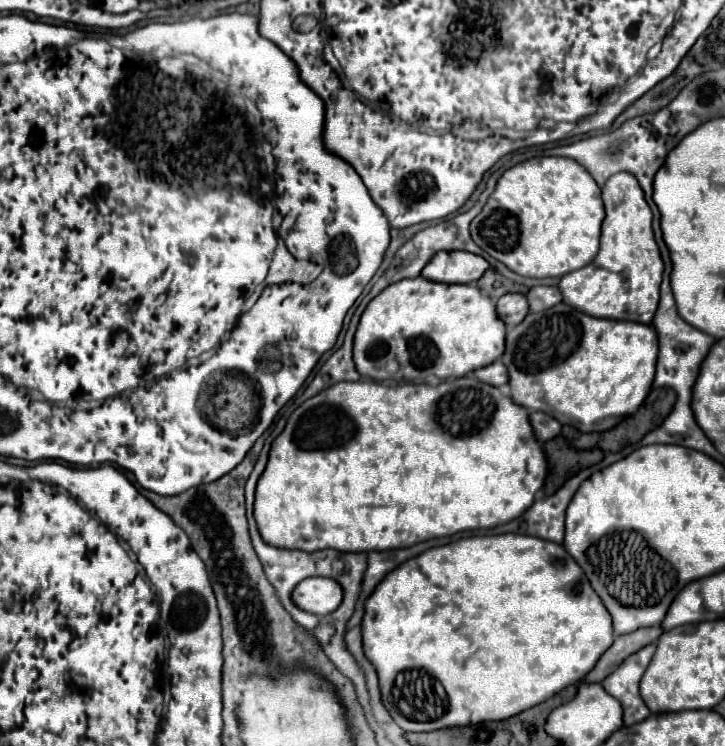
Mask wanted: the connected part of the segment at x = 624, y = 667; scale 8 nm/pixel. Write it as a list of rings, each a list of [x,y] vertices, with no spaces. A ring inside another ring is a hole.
[[[655,644],[641,648],[639,652],[629,656],[611,676],[607,676],[603,680],[603,688],[621,702],[623,722],[629,726],[645,720],[651,714],[639,694],[639,682],[649,666],[653,654],[655,654]]]

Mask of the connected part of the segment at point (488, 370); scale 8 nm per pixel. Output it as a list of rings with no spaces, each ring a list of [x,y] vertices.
[[[495,360],[493,364],[485,366],[485,368],[479,368],[475,372],[475,376],[479,380],[483,380],[485,384],[491,384],[491,386],[503,386],[509,382],[509,376],[507,376],[507,366],[501,362],[501,360]]]

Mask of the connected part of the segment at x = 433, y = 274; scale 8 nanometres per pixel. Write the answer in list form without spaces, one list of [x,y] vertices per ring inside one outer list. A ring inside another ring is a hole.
[[[437,252],[423,268],[421,276],[433,282],[469,284],[477,282],[487,268],[489,262],[471,252]]]

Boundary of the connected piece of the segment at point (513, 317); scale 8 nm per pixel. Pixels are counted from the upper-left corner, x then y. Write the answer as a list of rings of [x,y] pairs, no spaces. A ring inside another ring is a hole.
[[[505,294],[499,298],[497,302],[497,314],[505,320],[507,330],[515,328],[515,324],[521,324],[523,318],[529,312],[529,304],[527,298],[523,294]]]

